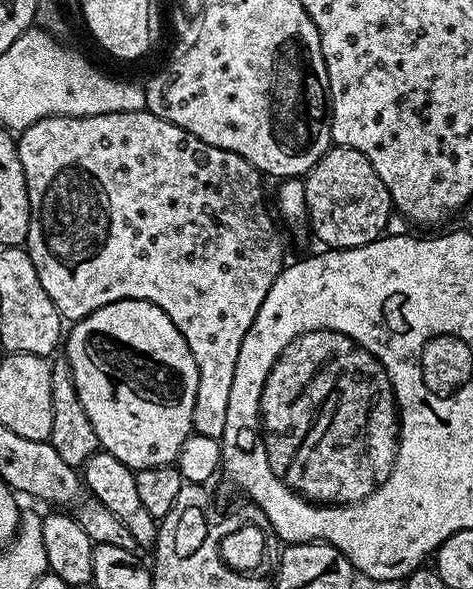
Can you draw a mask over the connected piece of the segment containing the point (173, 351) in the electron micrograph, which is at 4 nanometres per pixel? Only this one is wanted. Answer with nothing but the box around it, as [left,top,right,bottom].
[65,300,199,470]

